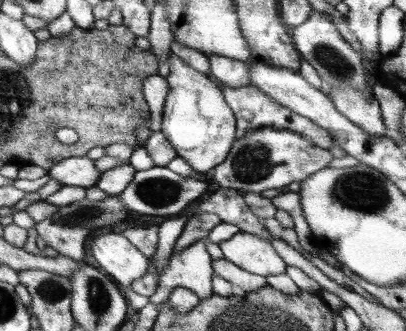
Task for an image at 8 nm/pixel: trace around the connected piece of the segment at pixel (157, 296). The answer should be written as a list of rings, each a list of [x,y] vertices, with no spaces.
[[[206,240],[195,241],[187,249],[173,253],[159,276],[156,292],[149,296],[150,302],[162,305],[176,287],[191,289],[200,301],[211,297],[214,294],[212,261]]]

